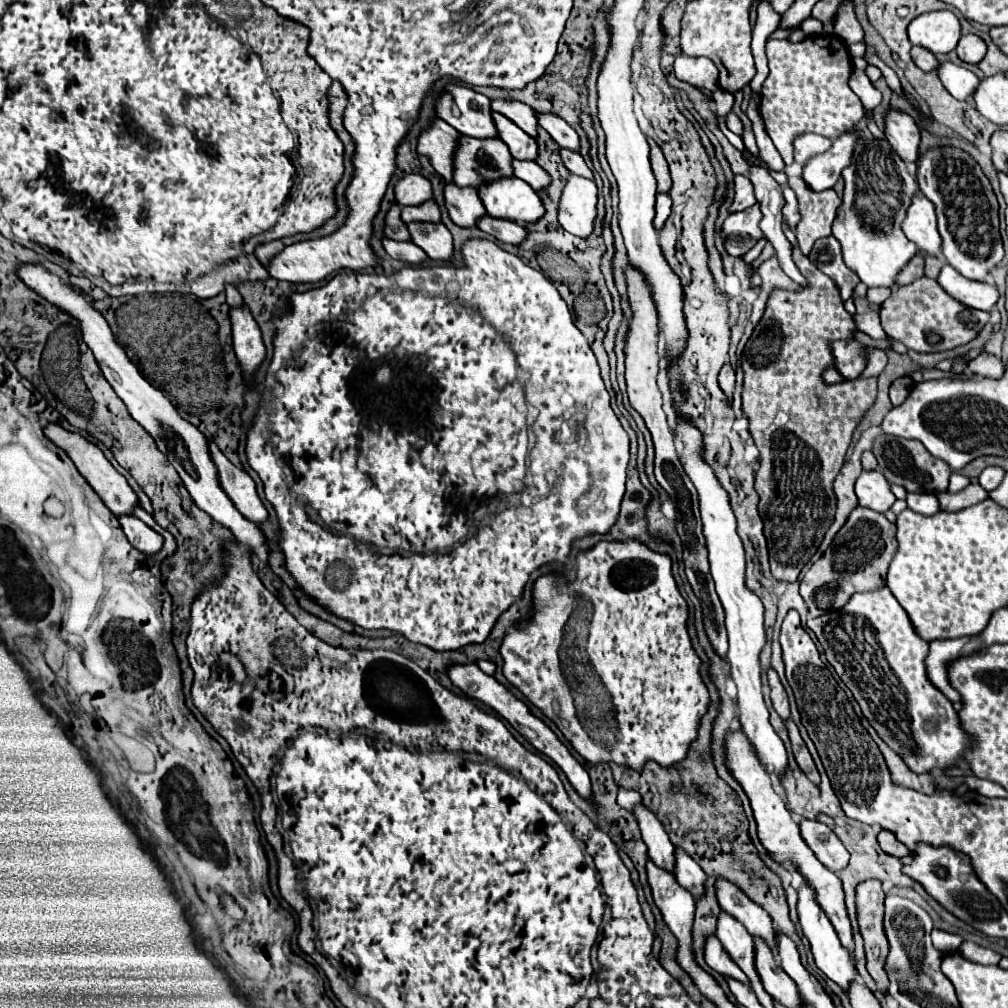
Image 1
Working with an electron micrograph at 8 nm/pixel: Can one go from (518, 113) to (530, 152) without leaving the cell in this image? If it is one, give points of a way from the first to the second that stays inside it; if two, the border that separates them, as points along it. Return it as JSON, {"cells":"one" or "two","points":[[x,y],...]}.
{"cells":"two","points":[[494,112],[502,113],[505,117],[511,119],[515,125],[523,129],[527,135],[532,135],[536,138]]}

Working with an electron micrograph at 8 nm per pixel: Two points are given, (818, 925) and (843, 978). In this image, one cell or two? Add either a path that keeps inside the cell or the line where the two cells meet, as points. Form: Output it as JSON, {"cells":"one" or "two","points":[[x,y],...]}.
{"cells":"one","points":[[831,953]]}

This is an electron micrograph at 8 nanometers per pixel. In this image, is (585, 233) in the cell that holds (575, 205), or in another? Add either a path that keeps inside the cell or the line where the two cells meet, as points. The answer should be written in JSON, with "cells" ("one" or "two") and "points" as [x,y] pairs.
{"cells":"one","points":[[583,219]]}

